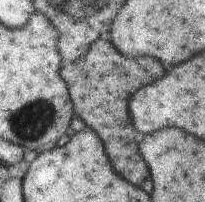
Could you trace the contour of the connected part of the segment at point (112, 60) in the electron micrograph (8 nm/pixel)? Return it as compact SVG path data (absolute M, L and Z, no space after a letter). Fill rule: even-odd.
M100 38L92 43L87 53L78 63L68 63L60 69L62 79L68 83L76 117L81 117L87 127L98 134L114 171L128 183L140 185L144 177L148 177L148 165L140 157L140 133L133 126L128 109L129 99L142 86L160 79L164 75L164 67L160 61L150 57L132 59L122 55L111 41L102 41Z

